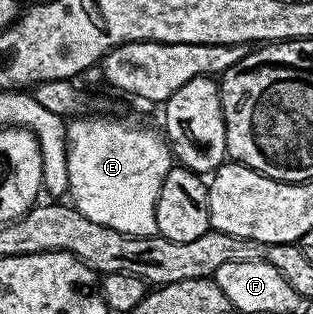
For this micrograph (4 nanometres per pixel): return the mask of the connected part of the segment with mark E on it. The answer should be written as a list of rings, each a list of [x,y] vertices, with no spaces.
[[[78,117],[74,126],[72,123],[65,127],[71,205],[87,220],[103,224],[103,228],[152,238],[157,234],[155,204],[159,188],[163,188],[167,172],[175,165],[168,141],[158,131],[157,135],[137,122],[93,117]]]

